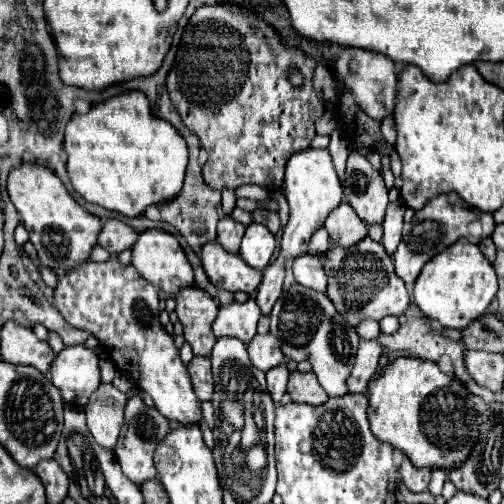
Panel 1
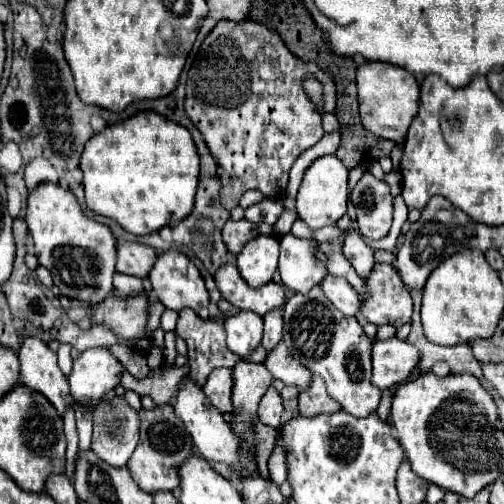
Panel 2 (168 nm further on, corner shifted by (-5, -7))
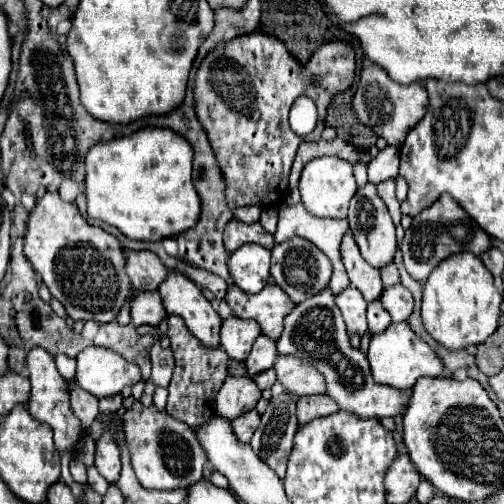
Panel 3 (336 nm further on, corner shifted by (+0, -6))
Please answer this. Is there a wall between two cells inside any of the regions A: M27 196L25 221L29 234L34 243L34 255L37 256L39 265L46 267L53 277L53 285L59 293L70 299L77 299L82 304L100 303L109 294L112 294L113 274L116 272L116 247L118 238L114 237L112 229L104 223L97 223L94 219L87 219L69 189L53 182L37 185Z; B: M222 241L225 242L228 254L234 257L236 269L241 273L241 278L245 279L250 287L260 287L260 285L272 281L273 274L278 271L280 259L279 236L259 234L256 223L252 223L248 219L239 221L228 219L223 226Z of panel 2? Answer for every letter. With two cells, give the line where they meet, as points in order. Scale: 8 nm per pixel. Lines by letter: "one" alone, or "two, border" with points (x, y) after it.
A: one
B: two, border (260, 234), (254, 236), (234, 258)

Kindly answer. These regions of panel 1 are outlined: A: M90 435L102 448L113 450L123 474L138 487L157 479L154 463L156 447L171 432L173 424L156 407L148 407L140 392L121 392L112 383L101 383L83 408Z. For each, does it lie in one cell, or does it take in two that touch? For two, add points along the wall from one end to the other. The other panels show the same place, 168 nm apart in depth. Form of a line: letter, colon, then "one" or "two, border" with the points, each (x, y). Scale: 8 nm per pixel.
A: two, border (130, 394), (123, 411), (124, 419), (120, 436), (113, 450)

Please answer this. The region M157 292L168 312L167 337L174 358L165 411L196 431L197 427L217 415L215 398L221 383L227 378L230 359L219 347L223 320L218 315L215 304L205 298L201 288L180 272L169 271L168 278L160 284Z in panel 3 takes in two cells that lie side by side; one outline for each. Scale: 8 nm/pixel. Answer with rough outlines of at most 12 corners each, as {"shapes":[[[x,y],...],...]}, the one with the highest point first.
{"shapes":[[[180,272],[160,284],[168,315],[180,316],[206,349],[220,345],[222,318]],[[168,315],[165,411],[193,431],[217,415],[230,359]]]}

